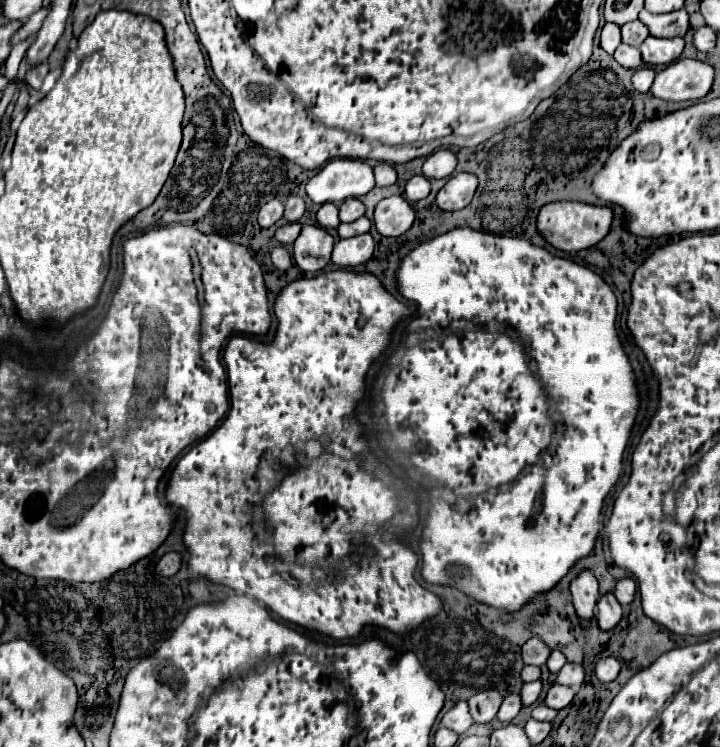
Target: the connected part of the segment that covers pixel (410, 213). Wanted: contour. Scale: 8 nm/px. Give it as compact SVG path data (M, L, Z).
M400 195L382 199L374 211L374 225L380 235L398 237L406 233L416 219L414 209Z

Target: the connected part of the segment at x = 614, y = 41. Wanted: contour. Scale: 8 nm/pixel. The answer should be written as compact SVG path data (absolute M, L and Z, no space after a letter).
M606 23L606 25L602 27L602 35L600 35L600 45L602 45L602 49L612 55L620 43L622 43L622 39L620 39L620 25L616 25L616 23Z

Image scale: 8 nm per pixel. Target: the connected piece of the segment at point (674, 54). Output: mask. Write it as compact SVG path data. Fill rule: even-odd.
M648 37L642 45L642 59L646 65L666 65L672 63L680 57L684 49L684 39L682 37L672 37L672 39L658 39L658 37Z

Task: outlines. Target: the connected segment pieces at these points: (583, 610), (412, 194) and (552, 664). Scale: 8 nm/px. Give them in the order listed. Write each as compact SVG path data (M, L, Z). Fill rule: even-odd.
M584 571L570 583L570 593L580 625L588 625L596 615L596 601L598 601L596 577L590 571Z
M414 175L406 183L406 197L410 201L420 201L420 199L428 197L428 193L430 193L430 181L424 175Z
M552 651L550 653L550 657L548 657L548 669L552 671L552 673L558 673L562 667L564 667L564 663L566 663L566 657L564 657L564 653L560 653L560 651Z

